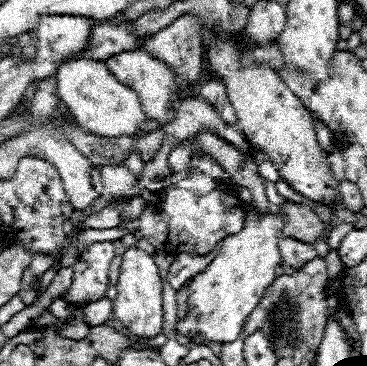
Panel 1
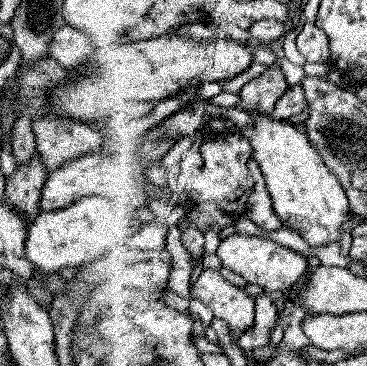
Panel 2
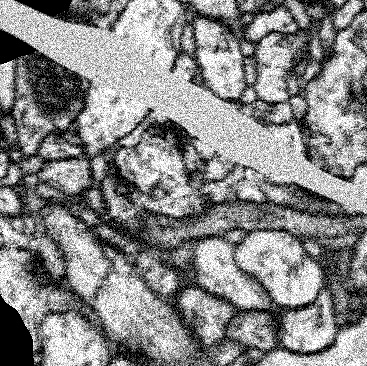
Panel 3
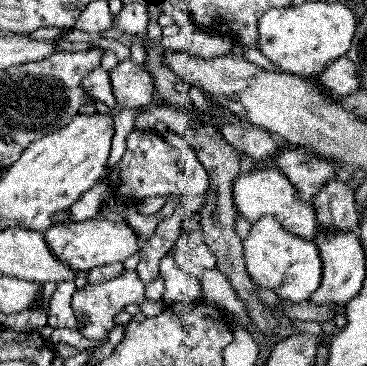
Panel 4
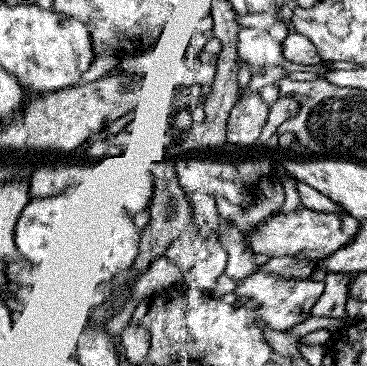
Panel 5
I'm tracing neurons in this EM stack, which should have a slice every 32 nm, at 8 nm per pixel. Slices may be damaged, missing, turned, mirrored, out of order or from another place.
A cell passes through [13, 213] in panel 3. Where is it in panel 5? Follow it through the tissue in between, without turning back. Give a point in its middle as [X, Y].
[258, 50]

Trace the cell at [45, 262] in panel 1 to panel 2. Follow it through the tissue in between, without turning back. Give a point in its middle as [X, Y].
[202, 345]

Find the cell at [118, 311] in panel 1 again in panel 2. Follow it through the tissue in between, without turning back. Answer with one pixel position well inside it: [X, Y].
[277, 269]

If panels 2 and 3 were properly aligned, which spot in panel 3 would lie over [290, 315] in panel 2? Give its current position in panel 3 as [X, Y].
[246, 7]

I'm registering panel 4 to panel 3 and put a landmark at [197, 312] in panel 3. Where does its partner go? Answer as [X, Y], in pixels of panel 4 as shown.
[304, 163]

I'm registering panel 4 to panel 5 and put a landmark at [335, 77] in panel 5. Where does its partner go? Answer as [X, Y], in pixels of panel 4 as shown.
[54, 47]

